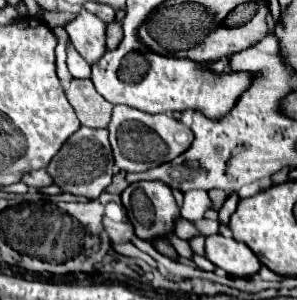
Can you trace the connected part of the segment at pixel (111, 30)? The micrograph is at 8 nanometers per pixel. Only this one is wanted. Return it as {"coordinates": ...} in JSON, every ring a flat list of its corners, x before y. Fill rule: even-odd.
{"coordinates":[[112,21,106,29,106,47,108,51,114,51,122,41,122,25,118,21]]}

